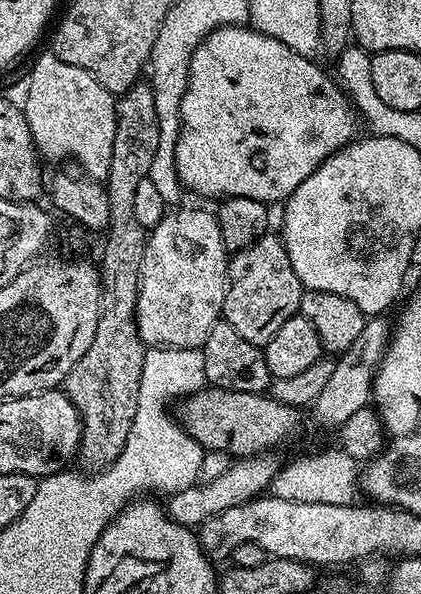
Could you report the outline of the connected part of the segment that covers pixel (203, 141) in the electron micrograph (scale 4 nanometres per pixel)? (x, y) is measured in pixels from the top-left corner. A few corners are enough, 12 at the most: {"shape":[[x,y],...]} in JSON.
{"shape":[[243,25],[191,56],[177,175],[286,202],[361,121]]}

